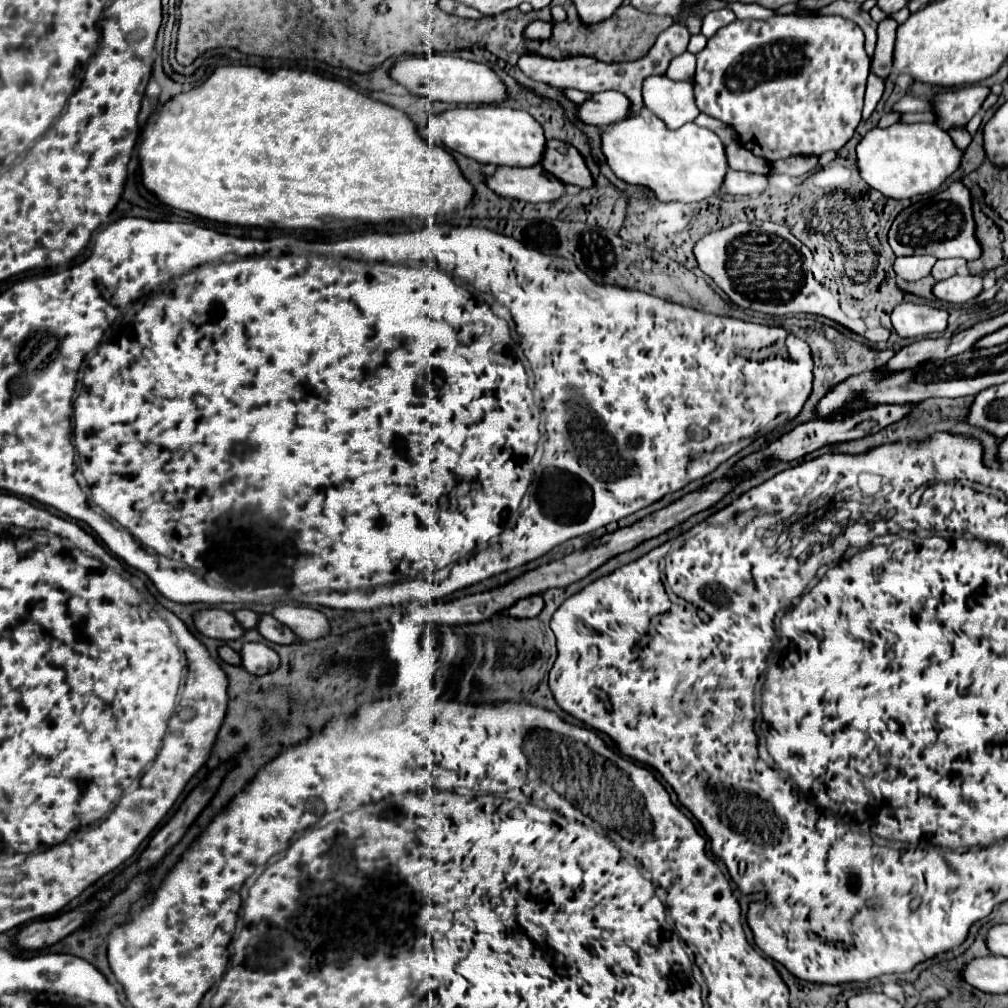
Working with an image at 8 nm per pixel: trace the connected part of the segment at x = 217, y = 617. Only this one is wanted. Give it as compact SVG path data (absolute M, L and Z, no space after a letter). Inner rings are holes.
M221 608L199 610L193 614L193 622L203 636L217 638L217 640L235 640L245 632L243 628L239 628L237 620Z

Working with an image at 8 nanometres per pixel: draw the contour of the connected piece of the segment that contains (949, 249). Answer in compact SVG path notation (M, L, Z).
M953 182L949 188L935 192L933 196L923 198L911 204L909 208L905 208L895 218L889 230L889 244L895 256L931 254L935 258L945 258L945 260L937 260L937 264L933 266L931 274L937 280L949 278L959 272L967 272L967 260L975 260L983 252L983 248L979 248L975 240L975 218L973 218L969 188L961 182Z

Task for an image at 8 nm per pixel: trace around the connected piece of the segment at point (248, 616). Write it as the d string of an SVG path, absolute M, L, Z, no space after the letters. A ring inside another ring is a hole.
M237 610L237 612L233 612L233 616L239 620L239 624L241 624L245 630L255 628L255 626L257 626L257 620L259 620L259 616L257 616L255 612L251 612L251 610Z

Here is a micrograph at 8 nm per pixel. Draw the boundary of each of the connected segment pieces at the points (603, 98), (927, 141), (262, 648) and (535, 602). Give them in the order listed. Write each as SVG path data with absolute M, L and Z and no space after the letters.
M597 92L581 104L579 118L595 126L611 126L631 116L631 102L619 92Z
M903 124L873 128L857 144L857 160L861 178L889 198L911 198L935 192L963 160L963 150L957 148L949 132L937 124Z
M245 642L241 648L241 664L251 674L267 674L279 666L279 656L275 650L261 642Z
M535 594L515 602L509 610L505 610L505 614L517 616L517 618L535 618L541 612L541 608L543 608L543 598L541 594Z

